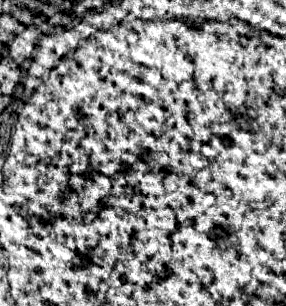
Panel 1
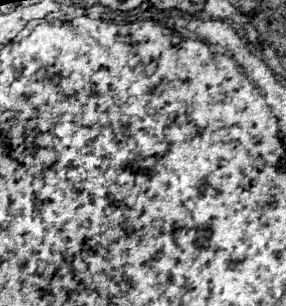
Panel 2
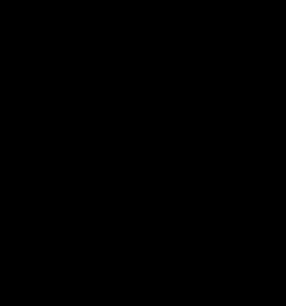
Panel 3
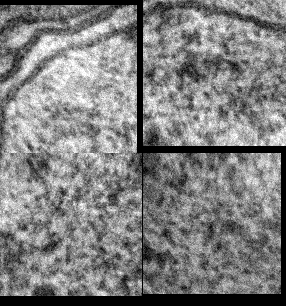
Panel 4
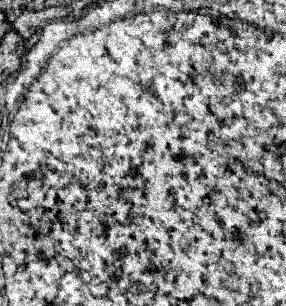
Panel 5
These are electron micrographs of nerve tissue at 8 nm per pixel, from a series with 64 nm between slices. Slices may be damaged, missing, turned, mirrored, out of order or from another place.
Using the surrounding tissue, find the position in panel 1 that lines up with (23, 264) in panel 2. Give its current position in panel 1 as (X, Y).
(218, 298)

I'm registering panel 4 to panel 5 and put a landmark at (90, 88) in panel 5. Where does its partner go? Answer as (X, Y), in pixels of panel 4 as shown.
(88, 91)

